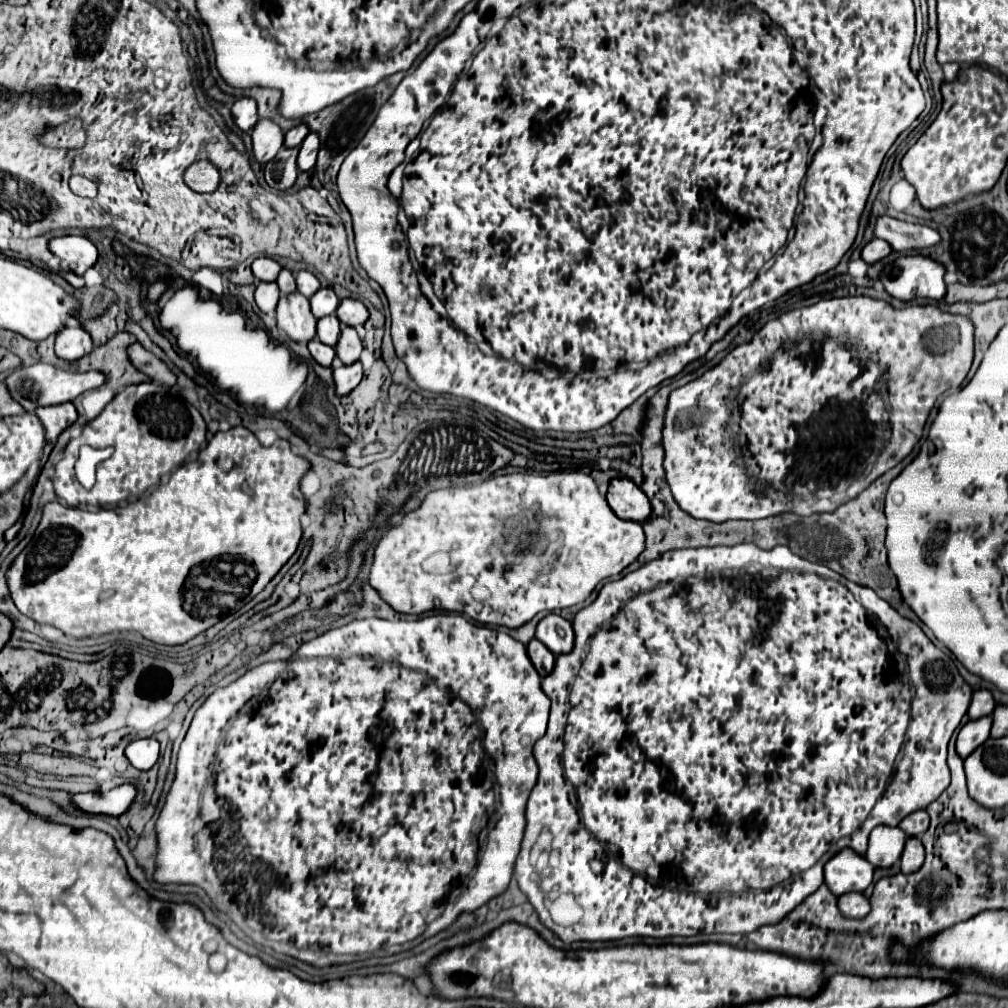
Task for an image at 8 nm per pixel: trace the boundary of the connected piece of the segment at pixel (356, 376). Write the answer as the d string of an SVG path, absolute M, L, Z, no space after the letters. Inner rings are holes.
M355 361L353 365L341 365L341 367L333 369L333 377L335 377L337 393L347 395L347 391L353 391L353 387L357 387L357 383L363 377L361 361Z

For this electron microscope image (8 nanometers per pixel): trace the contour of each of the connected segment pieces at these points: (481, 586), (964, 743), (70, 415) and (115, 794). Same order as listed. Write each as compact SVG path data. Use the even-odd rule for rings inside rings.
M580 471L575 472L521 472L507 475L495 475L487 481L487 483L481 483L481 485L469 485L469 487L461 487L461 485L451 485L451 487L445 487L445 489L437 489L437 491L431 491L423 505L417 509L417 511L411 511L405 515L405 519L401 521L401 525L397 527L391 527L383 537L381 541L377 543L375 547L375 561L373 561L373 567L371 567L371 575L369 575L369 583L381 593L381 597L391 603L393 609L401 611L401 613L413 613L413 615L421 615L421 613L427 613L427 611L455 611L455 613L463 613L467 617L471 617L473 621L477 623L491 623L491 625L503 625L503 627L521 627L523 623L527 623L529 619L533 619L533 615L537 615L539 611L553 611L553 609L565 609L565 607L571 607L571 605L577 605L577 603L583 603L589 593L597 587L597 583L609 579L609 577L615 577L619 575L627 565L631 565L639 553L643 551L645 547L645 537L643 537L643 527L639 523L633 523L633 521L623 521L619 519L609 503L605 501L605 497L599 493L595 481ZM439 551L445 551L449 555L449 561L451 561L451 571L449 573L441 573L441 575L435 575L435 573L429 573L423 569L423 561ZM515 551L521 551L521 555L517 557Z
M979 717L975 721L969 721L961 727L957 735L957 753L961 759L971 755L979 745L983 745L989 739L991 729L991 717Z
M63 403L63 405L51 405L51 407L37 407L37 417L41 419L45 433L47 433L47 441L55 443L57 437L75 423L77 419L77 411L73 407L73 403Z
M133 783L119 785L107 793L95 791L95 793L79 793L73 795L73 803L85 811L85 813L95 813L95 815L123 815L131 803L137 797L137 787Z

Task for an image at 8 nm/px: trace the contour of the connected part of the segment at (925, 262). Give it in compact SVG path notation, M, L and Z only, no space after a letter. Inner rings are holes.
M903 255L883 269L881 283L891 297L901 301L911 301L911 289L915 297L939 301L947 293L943 275L945 267L937 265L929 257Z

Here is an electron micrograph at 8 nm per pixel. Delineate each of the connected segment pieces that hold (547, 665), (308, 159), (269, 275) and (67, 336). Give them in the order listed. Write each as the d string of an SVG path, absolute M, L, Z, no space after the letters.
M533 639L527 645L527 653L529 653L529 659L531 659L531 663L535 665L535 669L537 669L537 673L541 677L547 677L553 671L553 667L555 667L555 655L543 643L539 643L537 639Z
M309 133L303 139L301 147L299 147L299 155L297 155L297 167L299 167L299 171L309 171L315 165L317 151L319 151L319 139L317 139L317 135Z
M259 257L259 259L253 261L251 271L253 271L253 277L259 279L259 281L275 281L277 273L281 271L281 265L275 259Z
M65 327L55 339L55 353L65 361L77 361L93 349L93 339L83 327Z

